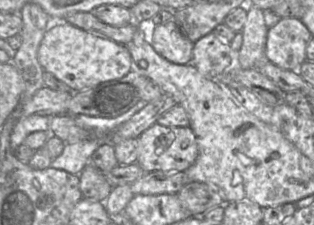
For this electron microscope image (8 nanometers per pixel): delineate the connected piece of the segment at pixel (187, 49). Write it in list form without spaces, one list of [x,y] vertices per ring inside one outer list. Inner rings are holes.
[[[175,21],[149,29],[149,43],[166,60],[179,65],[192,62],[194,43],[180,30]]]

